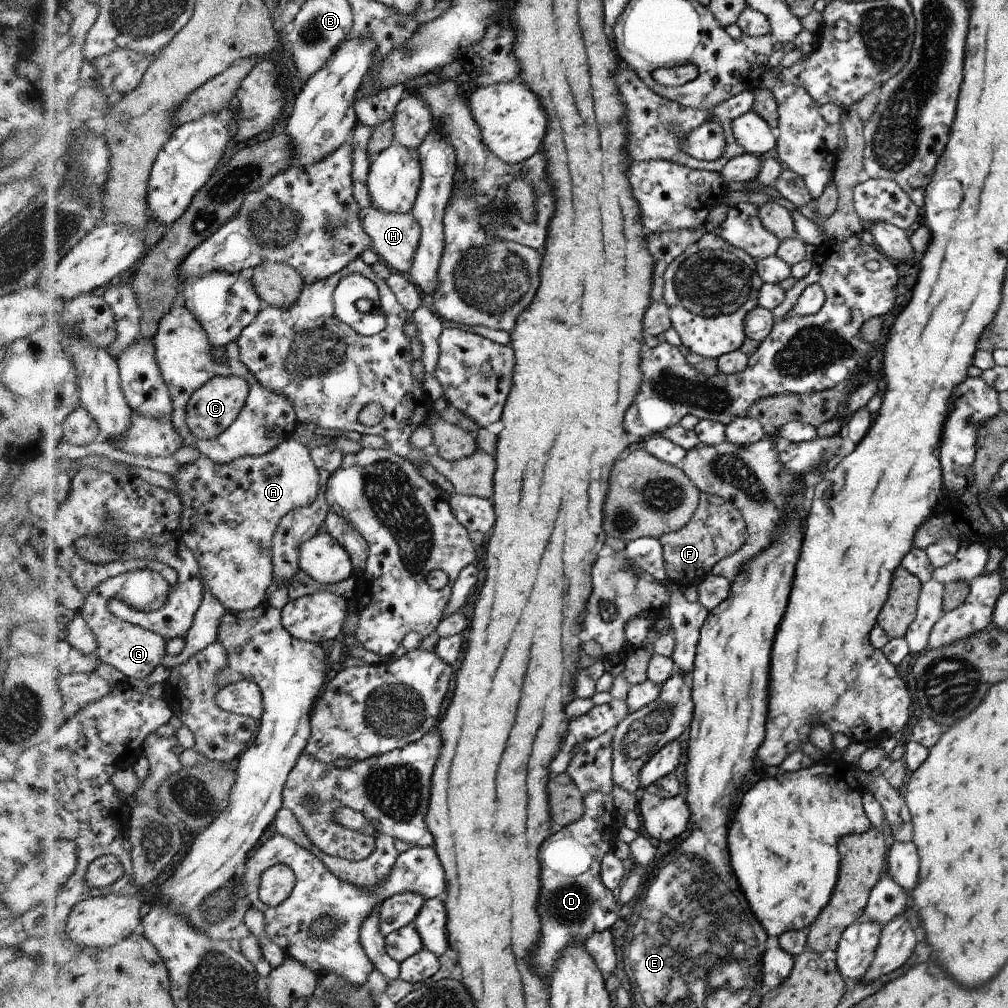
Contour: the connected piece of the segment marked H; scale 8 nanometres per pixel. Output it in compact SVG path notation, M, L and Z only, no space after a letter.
M361 208L359 213L362 220L362 227L372 240L371 247L379 255L392 272L405 273L412 268L414 254L418 250L420 241L420 226L416 218L410 213L388 213L378 210L378 208Z

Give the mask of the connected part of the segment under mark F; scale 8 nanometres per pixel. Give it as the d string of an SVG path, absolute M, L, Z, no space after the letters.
M701 492L700 505L689 525L659 538L664 548L668 581L680 585L682 589L690 584L698 586L722 558L737 553L745 545L747 537L745 518L732 502Z

